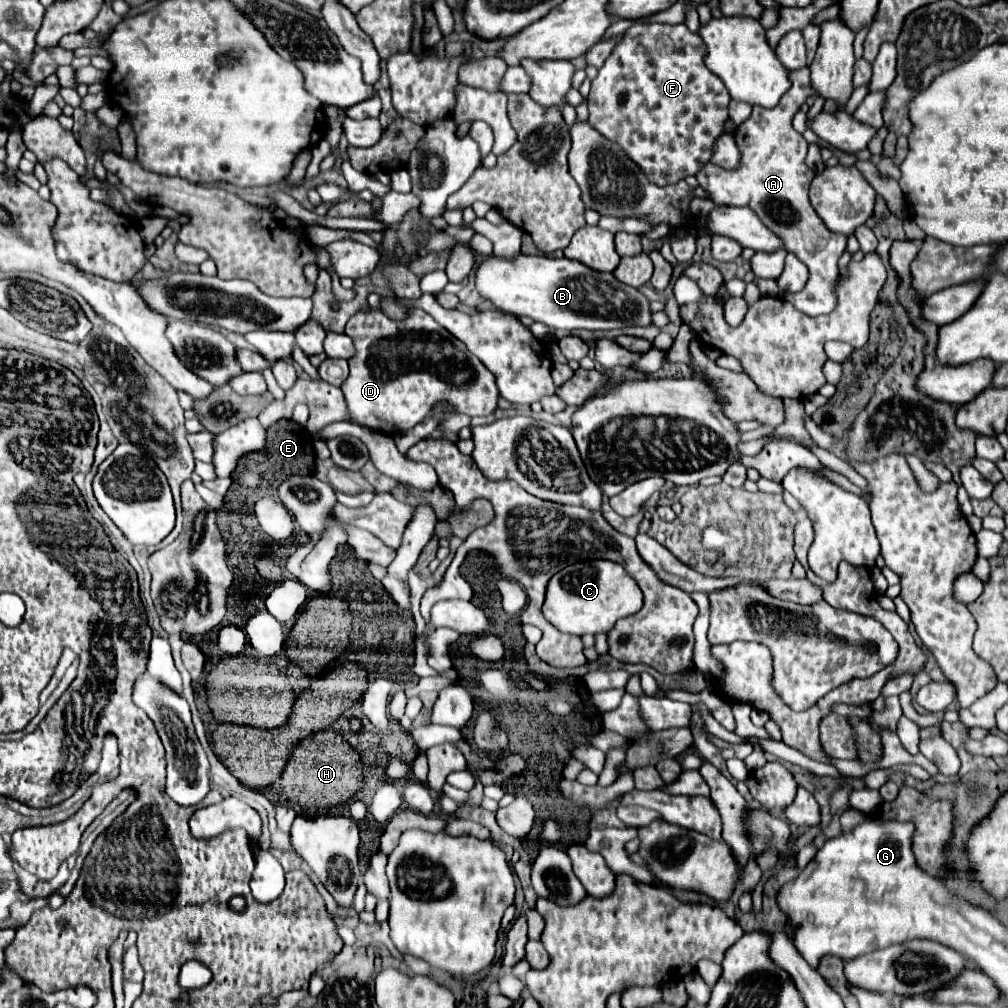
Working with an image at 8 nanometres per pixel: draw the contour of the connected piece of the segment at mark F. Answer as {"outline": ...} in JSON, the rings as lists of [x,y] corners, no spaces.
{"outline":[[[632,24],[598,76],[588,96],[588,124],[618,144],[656,186],[696,176],[710,164],[716,140],[724,134],[730,94],[702,62],[702,38],[684,24]]]}

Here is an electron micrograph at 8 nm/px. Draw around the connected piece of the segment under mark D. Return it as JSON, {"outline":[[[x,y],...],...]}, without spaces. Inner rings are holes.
{"outline":[[[414,308],[404,320],[390,320],[380,310],[358,312],[348,320],[346,334],[352,338],[356,354],[348,360],[350,374],[342,384],[342,392],[348,402],[350,418],[356,424],[376,432],[404,432],[416,426],[418,420],[426,418],[432,406],[444,398],[456,408],[456,412],[468,416],[488,416],[494,412],[498,400],[494,374],[466,350],[464,342],[454,338],[424,310]]]}

